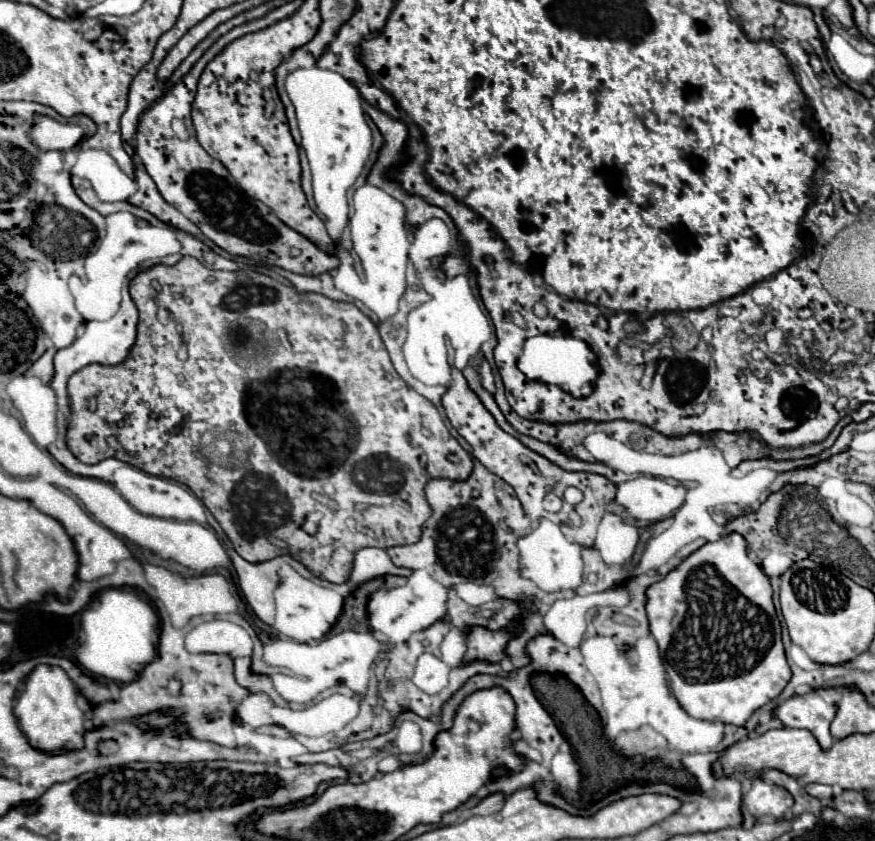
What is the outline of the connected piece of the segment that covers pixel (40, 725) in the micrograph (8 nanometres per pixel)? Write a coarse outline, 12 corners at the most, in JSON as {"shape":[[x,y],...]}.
{"shape":[[37,665],[15,715],[33,747],[77,751],[85,715],[61,667]]}

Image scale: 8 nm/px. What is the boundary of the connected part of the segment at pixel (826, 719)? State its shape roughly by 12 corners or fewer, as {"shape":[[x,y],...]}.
{"shape":[[817,693],[785,699],[777,717],[785,727],[811,731],[823,749],[833,745],[835,705]]}

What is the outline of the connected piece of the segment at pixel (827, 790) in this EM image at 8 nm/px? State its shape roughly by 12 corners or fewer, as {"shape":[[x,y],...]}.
{"shape":[[807,783],[805,791],[817,799],[833,797],[831,785]]}

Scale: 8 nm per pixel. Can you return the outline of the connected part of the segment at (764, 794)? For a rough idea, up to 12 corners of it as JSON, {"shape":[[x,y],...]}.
{"shape":[[761,777],[743,801],[755,819],[781,819],[793,805],[787,789]]}

